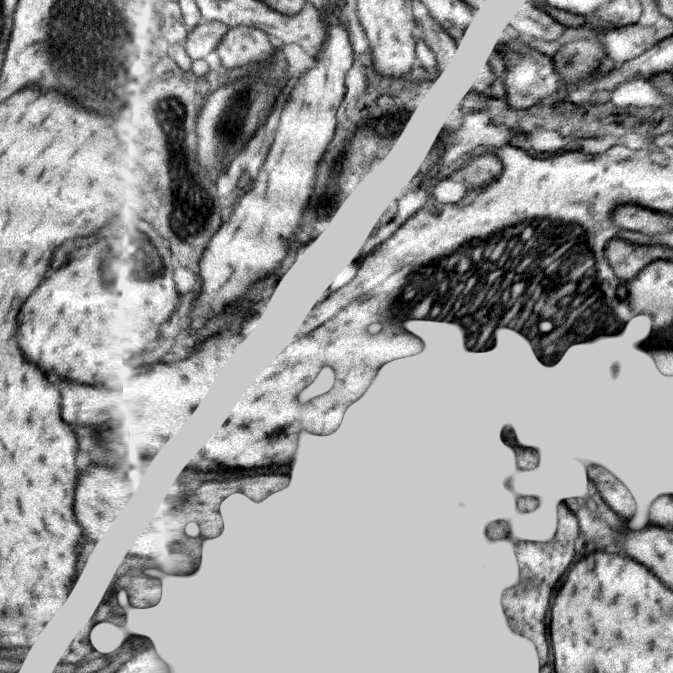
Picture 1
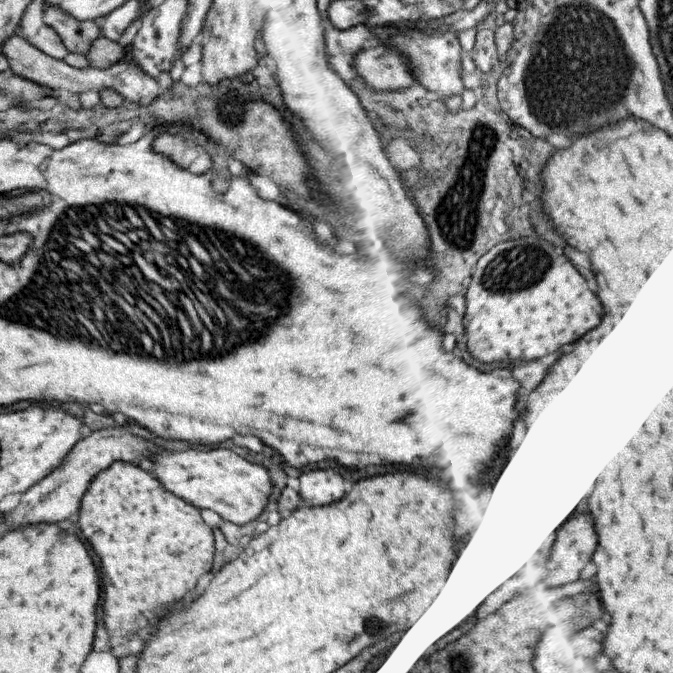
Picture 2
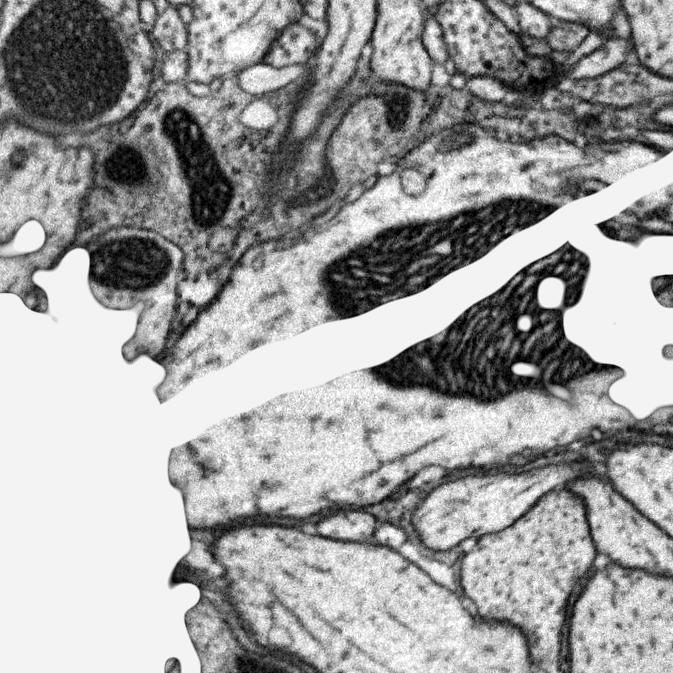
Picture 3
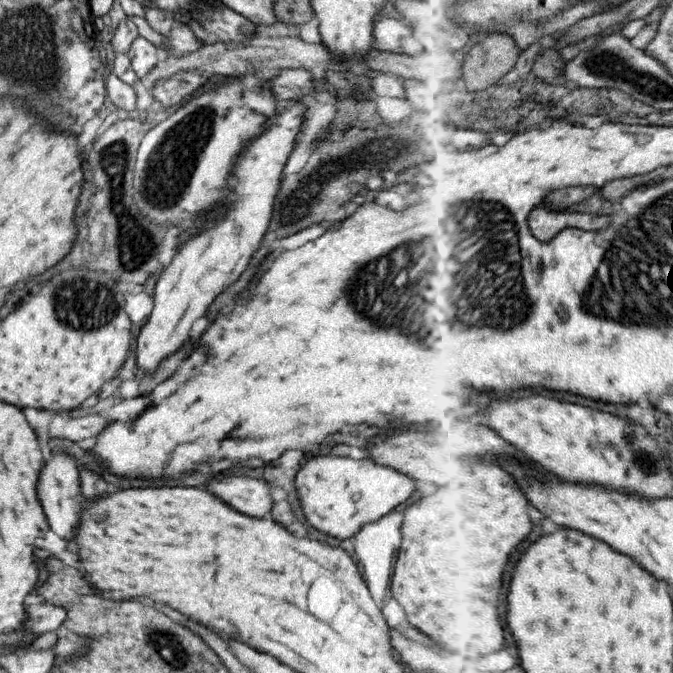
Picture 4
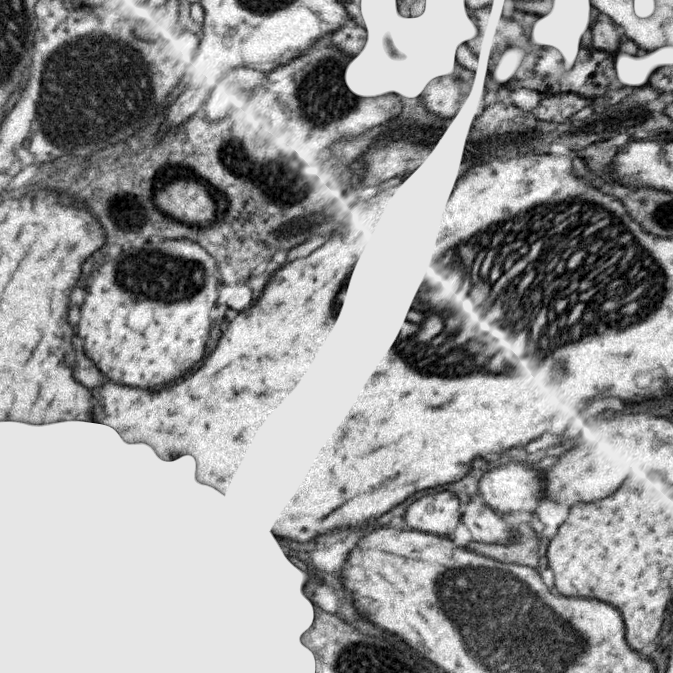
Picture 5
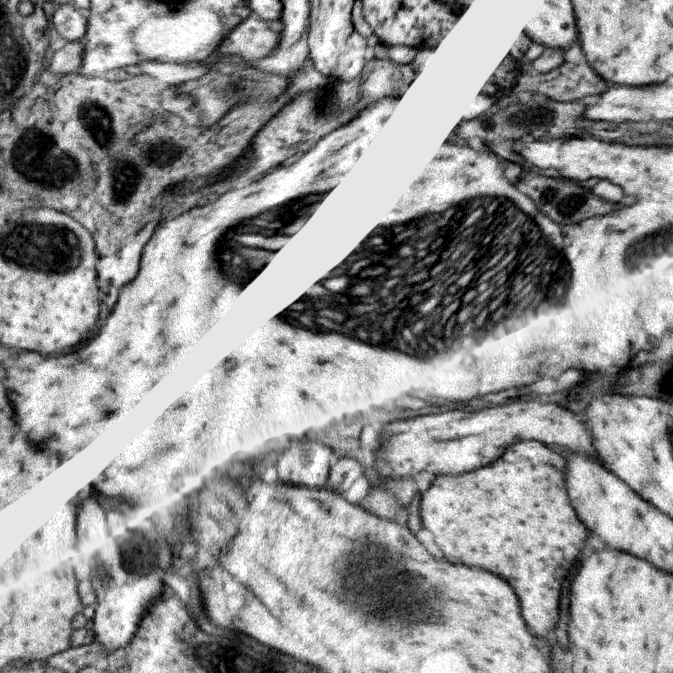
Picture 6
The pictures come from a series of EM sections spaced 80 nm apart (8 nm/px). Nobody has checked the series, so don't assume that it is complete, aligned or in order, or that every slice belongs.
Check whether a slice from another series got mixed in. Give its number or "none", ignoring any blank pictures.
none

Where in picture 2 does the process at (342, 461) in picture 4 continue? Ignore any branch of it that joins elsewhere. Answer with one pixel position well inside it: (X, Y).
(237, 490)

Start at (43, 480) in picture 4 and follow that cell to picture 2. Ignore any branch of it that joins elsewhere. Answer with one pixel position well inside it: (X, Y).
(577, 542)

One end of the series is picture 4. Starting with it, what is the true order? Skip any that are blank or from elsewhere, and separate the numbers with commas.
4, 1, 2, 3, 6, 5

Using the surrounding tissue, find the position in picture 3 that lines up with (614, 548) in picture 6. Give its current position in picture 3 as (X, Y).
(625, 570)

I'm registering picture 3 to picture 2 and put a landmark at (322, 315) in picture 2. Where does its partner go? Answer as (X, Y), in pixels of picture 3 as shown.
(315, 306)

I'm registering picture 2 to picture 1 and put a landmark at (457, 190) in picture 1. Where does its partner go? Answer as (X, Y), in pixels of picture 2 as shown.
(191, 167)

